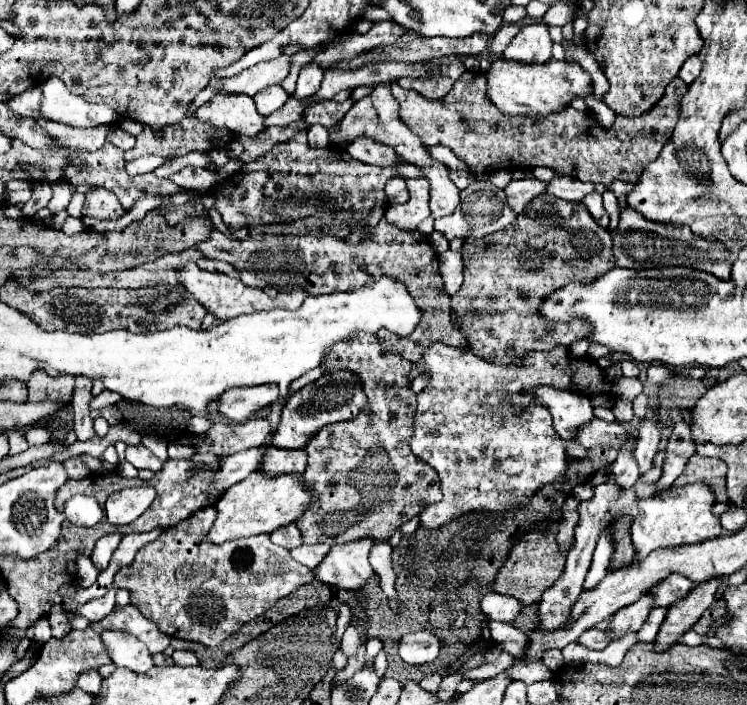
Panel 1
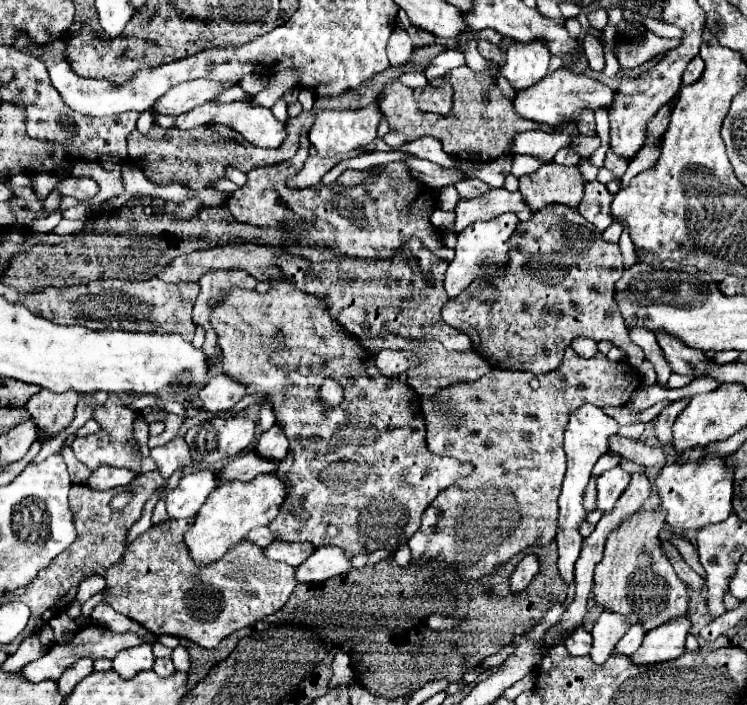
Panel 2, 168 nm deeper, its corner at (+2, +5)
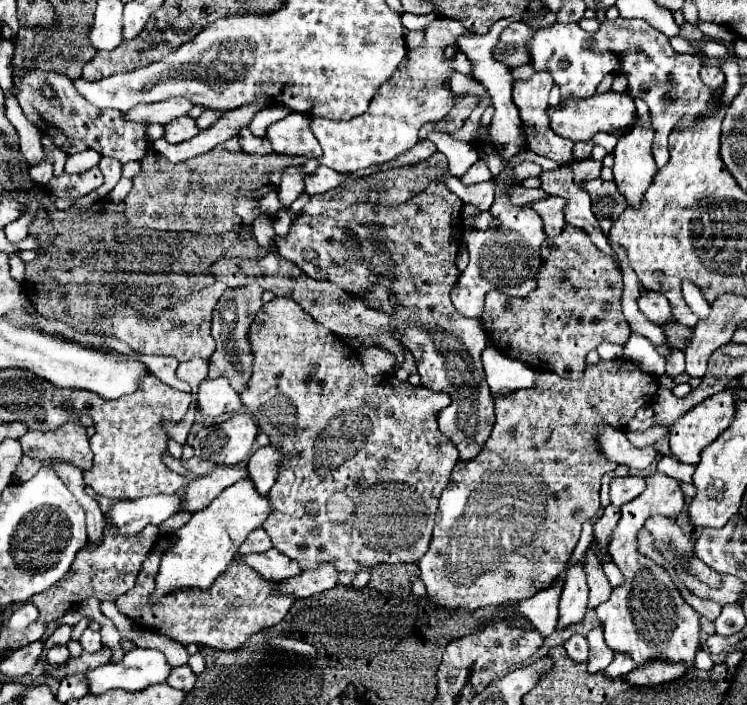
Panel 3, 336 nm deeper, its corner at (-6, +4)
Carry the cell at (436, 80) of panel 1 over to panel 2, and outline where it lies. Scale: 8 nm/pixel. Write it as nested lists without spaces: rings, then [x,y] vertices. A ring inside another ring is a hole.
[[[448,84],[440,88],[432,88],[432,86],[416,88],[414,98],[418,100],[416,104],[422,112],[434,112],[444,116],[448,114],[448,110],[452,110],[452,88]]]

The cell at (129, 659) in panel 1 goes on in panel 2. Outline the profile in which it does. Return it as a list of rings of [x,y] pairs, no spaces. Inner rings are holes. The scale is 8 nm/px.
[[[140,644],[128,650],[122,650],[114,658],[114,670],[124,678],[130,680],[142,670],[152,670],[154,664],[154,654],[150,644]]]

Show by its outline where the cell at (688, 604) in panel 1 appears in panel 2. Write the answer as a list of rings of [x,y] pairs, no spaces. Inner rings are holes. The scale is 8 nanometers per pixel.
[[[688,616],[676,618],[668,624],[658,626],[656,630],[650,630],[644,636],[644,642],[638,648],[638,652],[632,654],[632,664],[644,666],[680,658],[684,654],[684,642],[688,630],[690,630]]]

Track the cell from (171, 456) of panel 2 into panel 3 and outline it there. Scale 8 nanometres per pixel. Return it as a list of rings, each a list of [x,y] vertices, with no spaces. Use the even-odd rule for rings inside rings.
[[[192,457],[192,459],[188,459],[188,461],[182,459],[182,463],[184,463],[184,467],[186,467],[188,471],[194,471],[194,473],[198,473],[198,475],[208,475],[208,473],[214,469],[212,463],[202,461],[202,459],[196,459],[196,457]]]

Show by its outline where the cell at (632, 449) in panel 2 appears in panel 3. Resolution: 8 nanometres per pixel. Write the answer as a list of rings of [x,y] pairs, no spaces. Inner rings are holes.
[[[662,455],[658,461],[656,461],[656,471],[668,475],[668,477],[674,477],[678,481],[692,481],[692,473],[694,473],[694,467],[696,465],[684,465],[680,461],[676,461],[676,457],[670,457],[670,455]]]

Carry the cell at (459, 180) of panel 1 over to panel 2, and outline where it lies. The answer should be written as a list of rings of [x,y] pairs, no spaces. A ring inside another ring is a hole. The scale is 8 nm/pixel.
[[[476,178],[460,180],[460,182],[456,182],[454,186],[456,186],[456,190],[458,190],[460,200],[472,200],[472,198],[482,196],[482,194],[488,194],[488,190],[492,190],[492,186],[484,184],[482,180],[476,180]]]

